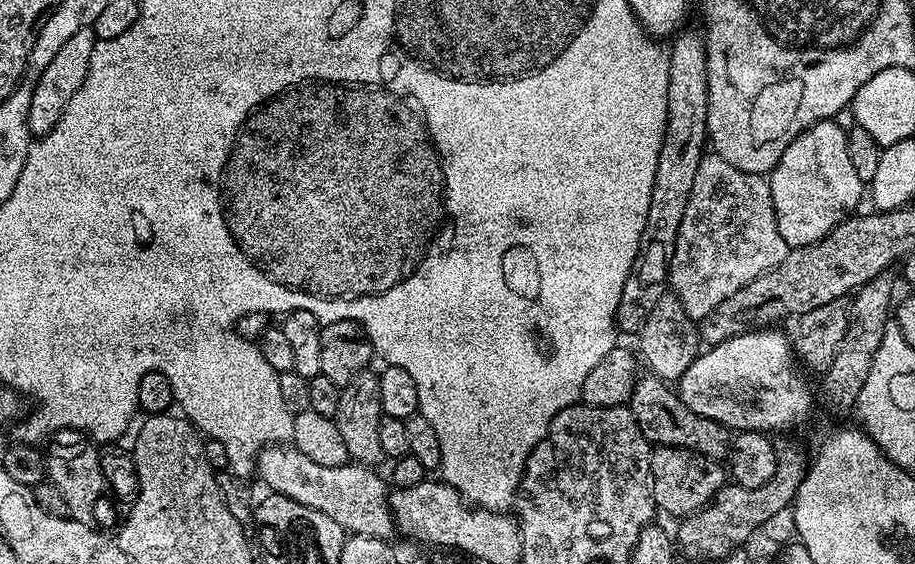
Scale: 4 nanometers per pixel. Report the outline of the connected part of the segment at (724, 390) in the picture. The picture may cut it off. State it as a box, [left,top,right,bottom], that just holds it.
[678,326,812,434]

